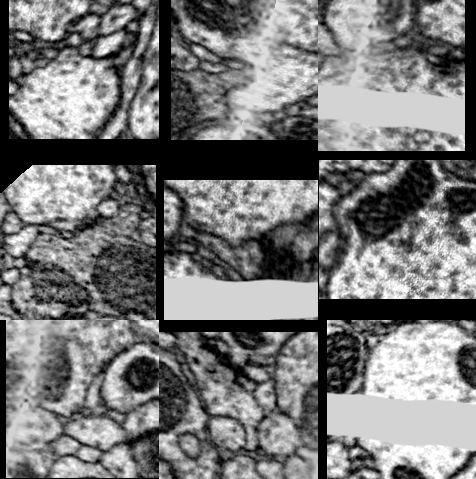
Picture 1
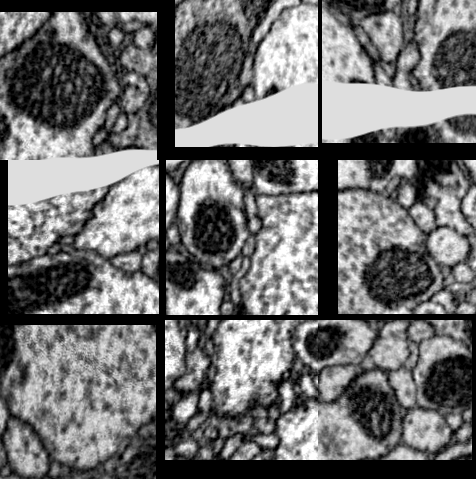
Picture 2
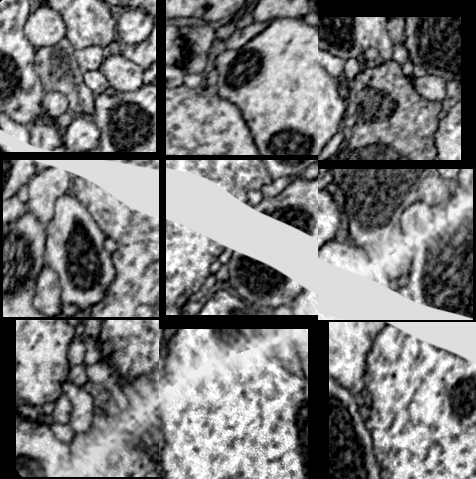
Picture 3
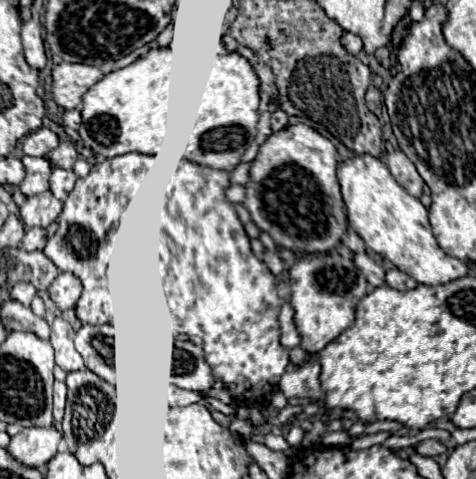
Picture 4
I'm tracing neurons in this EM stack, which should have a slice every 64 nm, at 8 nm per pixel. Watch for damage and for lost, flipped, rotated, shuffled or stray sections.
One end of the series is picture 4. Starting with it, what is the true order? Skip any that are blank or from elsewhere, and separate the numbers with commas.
4, 3, 2, 1

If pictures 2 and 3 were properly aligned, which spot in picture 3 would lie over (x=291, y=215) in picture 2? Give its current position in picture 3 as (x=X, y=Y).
(x=240, y=165)

